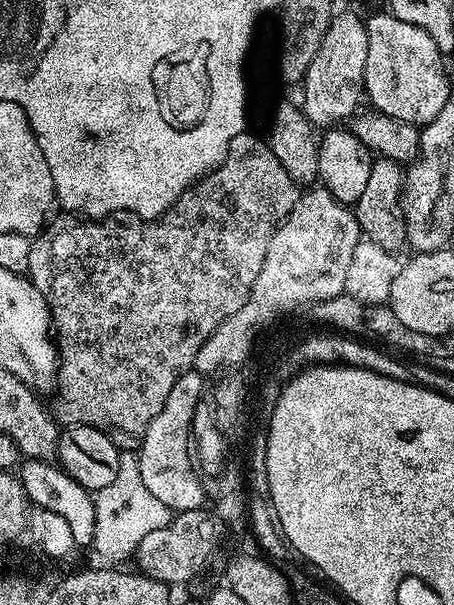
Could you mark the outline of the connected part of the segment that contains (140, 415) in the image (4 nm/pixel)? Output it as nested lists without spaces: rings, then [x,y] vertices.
[[[246,133],[233,138],[229,146],[229,156],[225,158],[224,163],[220,163],[215,170],[191,184],[170,205],[168,211],[157,219],[129,221],[133,223],[109,223],[113,221],[98,221],[76,213],[61,213],[57,220],[54,218],[41,234],[32,240],[27,277],[35,285],[35,289],[43,293],[49,306],[52,326],[55,328],[55,342],[59,348],[55,388],[56,418],[65,425],[75,423],[91,425],[107,433],[115,441],[120,441],[122,452],[129,453],[129,450],[132,452],[135,447],[134,441],[140,440],[141,436],[147,433],[147,425],[151,425],[151,421],[155,421],[155,413],[163,409],[163,401],[167,401],[167,393],[171,393],[175,381],[179,381],[179,377],[196,364],[199,349],[213,336],[213,330],[247,301],[255,285],[255,277],[259,277],[259,269],[263,269],[263,257],[267,257],[267,245],[271,245],[271,237],[275,229],[287,218],[291,209],[295,209],[298,194],[299,184],[291,181],[291,177],[287,177],[287,169],[279,165],[275,153],[271,153],[264,138],[260,134]]]

